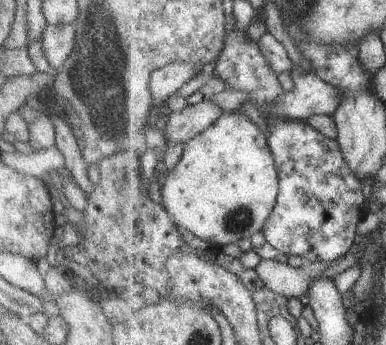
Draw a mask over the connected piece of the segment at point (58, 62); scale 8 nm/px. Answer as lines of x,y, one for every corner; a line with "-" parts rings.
74,23
53,26
48,25
42,32
42,52
53,70
60,70
64,60
74,50
76,44
76,26

